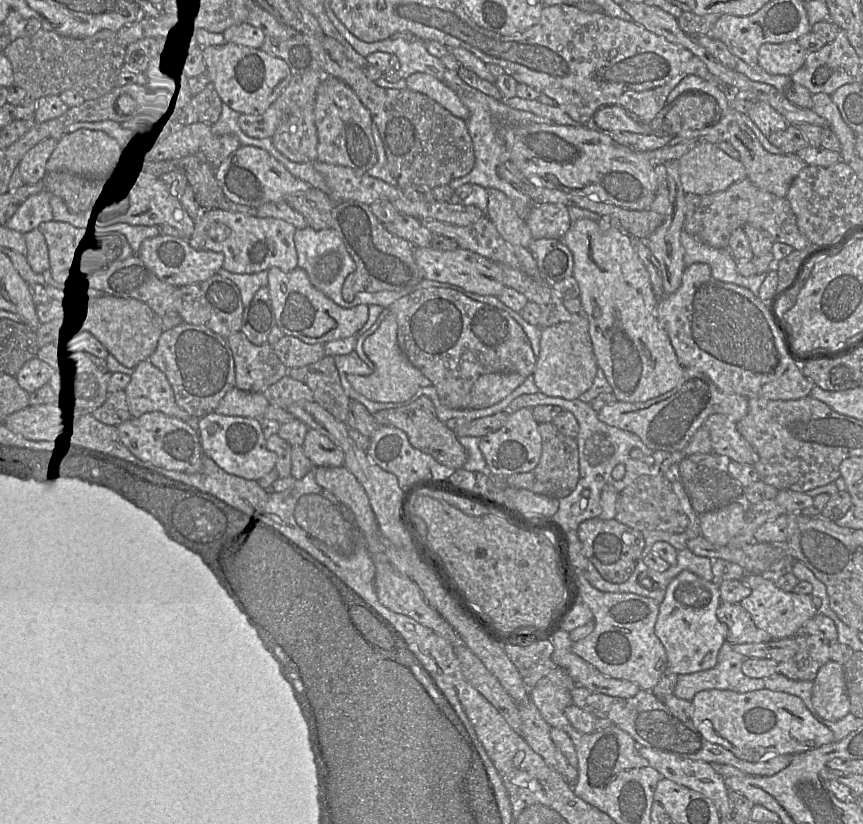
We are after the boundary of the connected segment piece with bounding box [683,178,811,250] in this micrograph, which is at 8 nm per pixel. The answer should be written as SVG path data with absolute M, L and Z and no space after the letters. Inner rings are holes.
M748 178L733 183L724 191L712 194L685 193L683 230L704 244L713 248L728 249L731 233L745 225L767 233L773 243L788 244L795 250L803 250L811 244L800 232L796 216L786 198L756 187Z

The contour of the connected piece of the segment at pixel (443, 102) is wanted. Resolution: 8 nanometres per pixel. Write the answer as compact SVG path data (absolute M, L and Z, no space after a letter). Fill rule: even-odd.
M417 72L407 77L405 81L407 89L428 96L458 118L465 121L468 119L469 110L457 93L433 75Z

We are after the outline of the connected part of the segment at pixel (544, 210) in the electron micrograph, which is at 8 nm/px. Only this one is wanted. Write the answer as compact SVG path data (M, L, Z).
M556 203L535 204L524 220L534 240L561 240L572 223L567 206Z

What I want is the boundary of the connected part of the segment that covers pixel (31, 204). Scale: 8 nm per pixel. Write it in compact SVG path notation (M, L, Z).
M46 189L30 195L28 198L6 221L4 225L7 228L26 233L39 227L42 222L53 220L51 195Z

